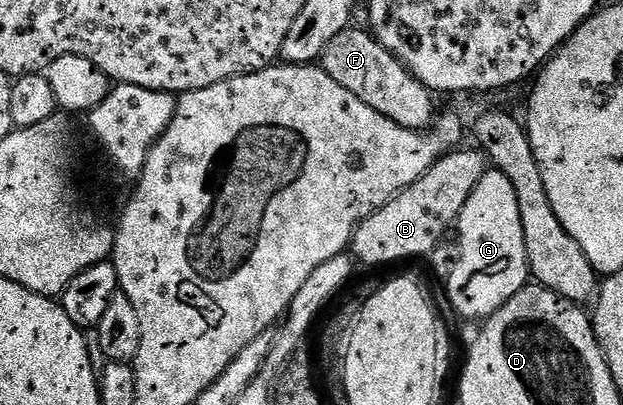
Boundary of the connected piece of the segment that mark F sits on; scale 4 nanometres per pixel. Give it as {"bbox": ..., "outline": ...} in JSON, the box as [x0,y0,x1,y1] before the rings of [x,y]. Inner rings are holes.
{"bbox":[321,27,437,130],"outline":[[[349,27],[325,47],[321,58],[322,69],[341,87],[353,91],[361,103],[369,103],[373,111],[381,111],[401,127],[424,130],[432,124],[437,108],[431,102],[432,90],[425,88],[387,48],[375,40],[366,28]]]}

